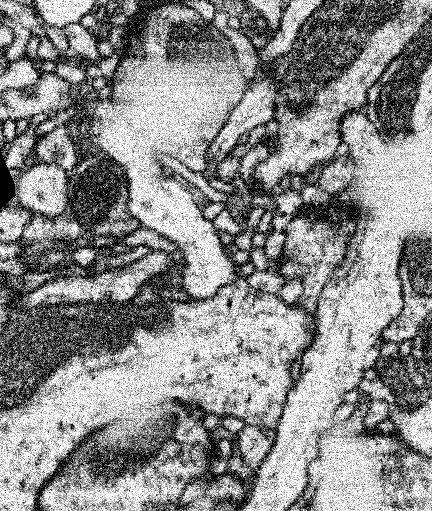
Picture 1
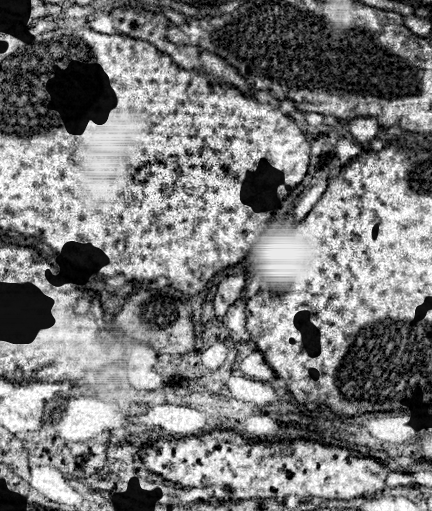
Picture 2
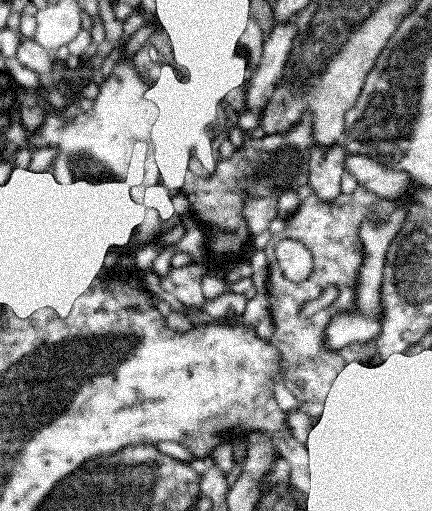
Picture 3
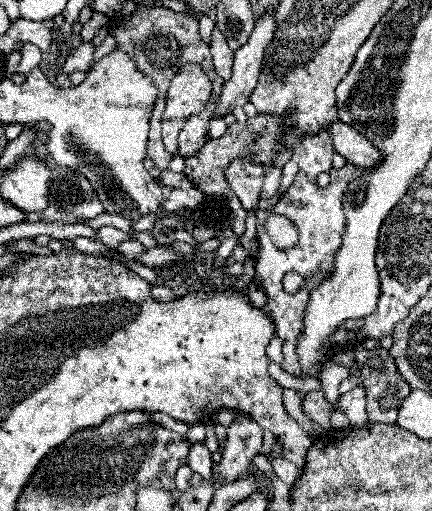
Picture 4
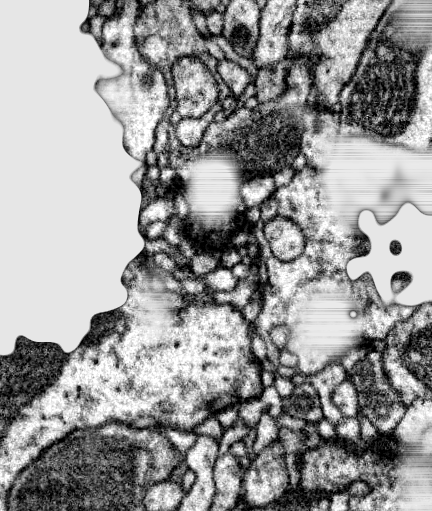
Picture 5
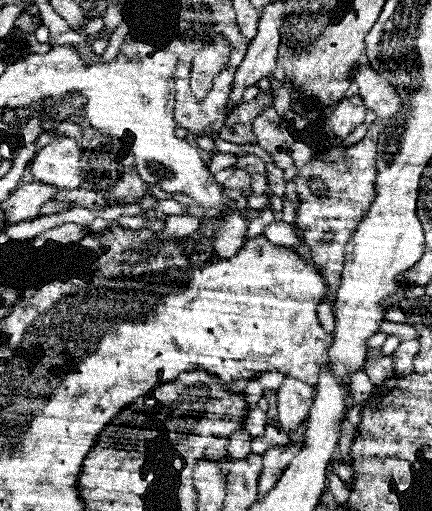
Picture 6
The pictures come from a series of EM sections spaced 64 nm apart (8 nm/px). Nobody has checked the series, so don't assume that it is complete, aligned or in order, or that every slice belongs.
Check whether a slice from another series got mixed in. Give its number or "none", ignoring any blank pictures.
2

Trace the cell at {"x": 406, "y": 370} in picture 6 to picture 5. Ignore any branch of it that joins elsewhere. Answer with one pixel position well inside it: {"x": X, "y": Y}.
{"x": 344, "y": 397}

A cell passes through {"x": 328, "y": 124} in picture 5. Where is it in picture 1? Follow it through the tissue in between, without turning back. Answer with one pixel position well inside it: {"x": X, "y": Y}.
{"x": 337, "y": 177}

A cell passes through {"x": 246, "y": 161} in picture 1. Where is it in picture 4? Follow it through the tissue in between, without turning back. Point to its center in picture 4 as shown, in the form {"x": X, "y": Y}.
{"x": 246, "y": 181}

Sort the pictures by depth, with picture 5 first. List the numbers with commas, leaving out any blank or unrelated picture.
5, 3, 4, 6, 1

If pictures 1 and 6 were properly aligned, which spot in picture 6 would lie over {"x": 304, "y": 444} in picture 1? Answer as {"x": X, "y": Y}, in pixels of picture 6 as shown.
{"x": 342, "y": 392}

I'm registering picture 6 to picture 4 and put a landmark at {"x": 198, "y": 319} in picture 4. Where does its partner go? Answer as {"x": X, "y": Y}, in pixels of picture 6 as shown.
{"x": 242, "y": 282}

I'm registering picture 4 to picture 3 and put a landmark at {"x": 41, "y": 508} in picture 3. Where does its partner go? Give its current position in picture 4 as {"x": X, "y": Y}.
{"x": 27, "y": 478}

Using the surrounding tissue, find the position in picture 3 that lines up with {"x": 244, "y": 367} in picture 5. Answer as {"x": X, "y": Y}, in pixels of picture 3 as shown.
{"x": 257, "y": 393}

